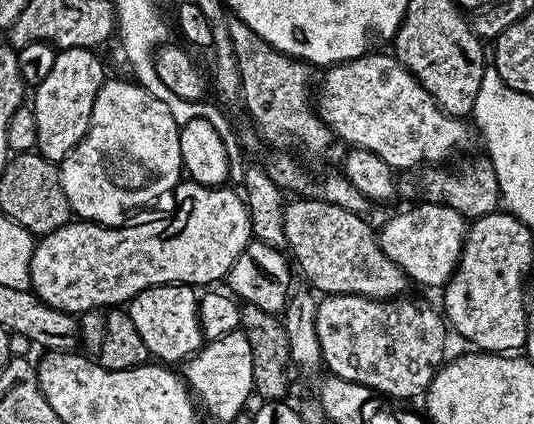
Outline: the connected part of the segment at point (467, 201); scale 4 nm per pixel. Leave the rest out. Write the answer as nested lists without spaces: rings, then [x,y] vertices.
[[[484,155],[481,156],[475,157],[474,160],[463,161],[458,168],[425,166],[420,171],[402,171],[396,177],[398,193],[402,197],[405,195],[409,202],[416,201],[420,197],[422,201],[430,204],[445,204],[466,218],[486,216],[498,211],[501,204],[501,191],[499,190],[497,174],[493,169],[492,160]]]

